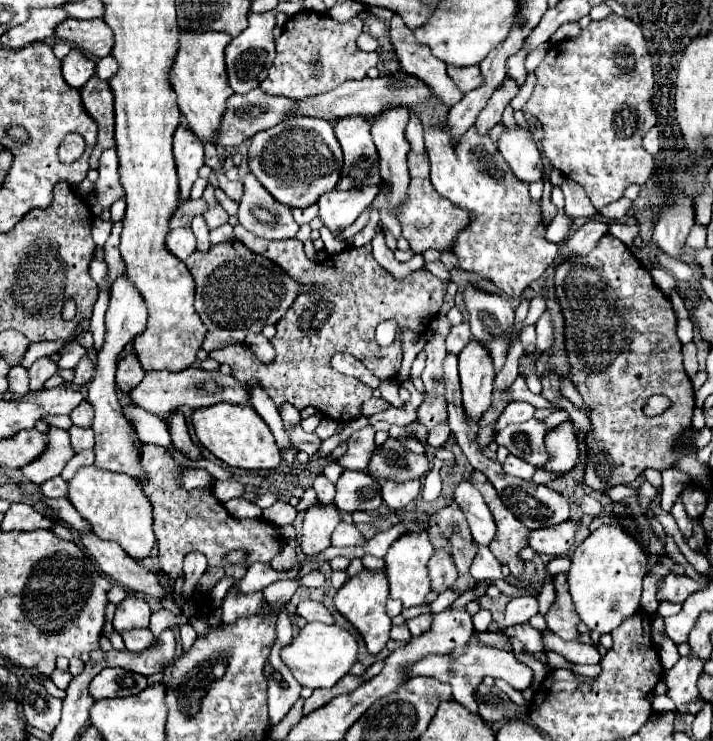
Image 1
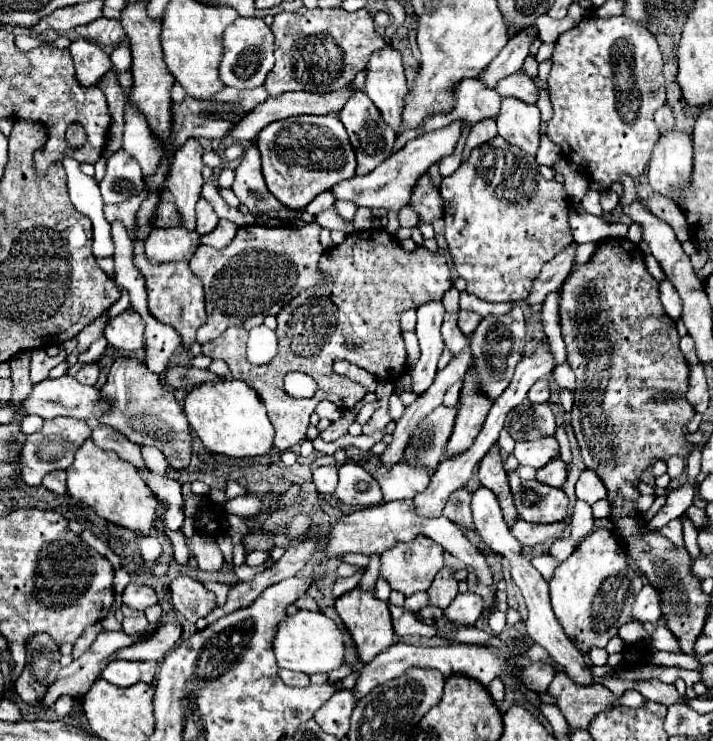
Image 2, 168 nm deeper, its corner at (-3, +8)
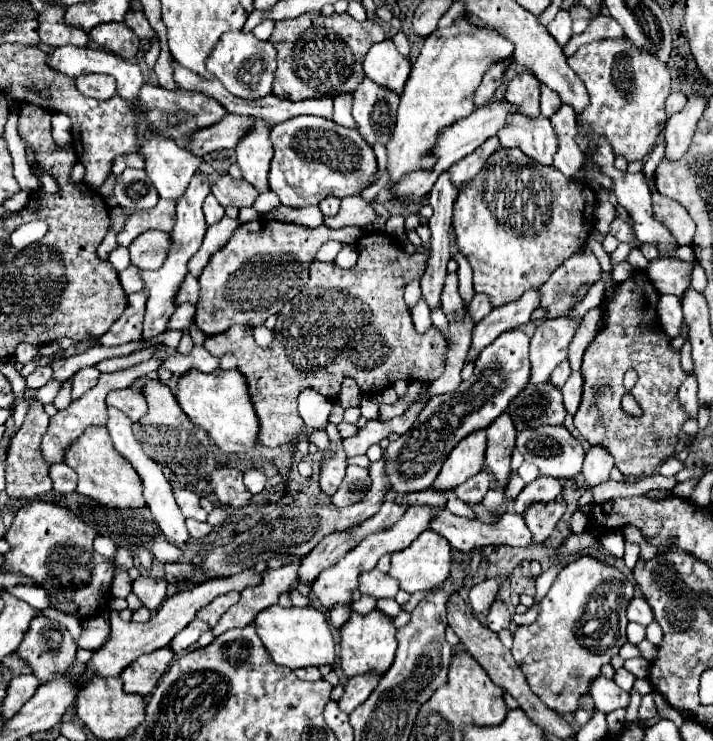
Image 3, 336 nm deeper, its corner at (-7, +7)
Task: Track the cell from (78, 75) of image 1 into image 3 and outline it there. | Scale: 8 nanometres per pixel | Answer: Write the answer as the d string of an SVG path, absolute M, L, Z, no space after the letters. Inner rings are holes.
M108 74L78 76L76 86L84 96L90 96L90 98L96 98L96 100L108 100L116 94L116 82Z

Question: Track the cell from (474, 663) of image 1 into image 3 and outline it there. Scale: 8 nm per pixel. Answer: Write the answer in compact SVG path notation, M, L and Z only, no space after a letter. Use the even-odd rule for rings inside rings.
M374 672L350 678L346 684L346 692L338 702L340 708L346 714L350 714L358 704L362 704L372 694L372 690L378 686L378 682L380 682L380 674L374 674Z

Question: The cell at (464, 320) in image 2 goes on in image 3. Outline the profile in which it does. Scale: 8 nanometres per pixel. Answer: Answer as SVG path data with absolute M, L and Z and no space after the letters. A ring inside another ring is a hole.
M476 294L472 298L472 302L468 304L468 314L470 314L472 322L480 322L484 316L490 314L490 310L492 310L492 304L486 294Z

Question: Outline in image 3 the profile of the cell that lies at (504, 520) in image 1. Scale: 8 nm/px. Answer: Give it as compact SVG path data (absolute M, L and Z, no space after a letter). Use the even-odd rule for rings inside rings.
M508 414L498 416L488 428L488 448L486 448L486 470L500 482L508 484L510 476L510 454L514 450L516 428Z

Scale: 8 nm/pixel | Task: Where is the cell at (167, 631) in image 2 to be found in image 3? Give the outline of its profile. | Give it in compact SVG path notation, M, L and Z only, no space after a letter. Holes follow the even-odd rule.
M192 620L184 630L180 630L178 636L174 636L174 640L170 642L170 650L174 654L180 654L182 650L186 650L188 646L196 644L196 640L200 638L200 634L208 630L208 624L202 622L202 620Z

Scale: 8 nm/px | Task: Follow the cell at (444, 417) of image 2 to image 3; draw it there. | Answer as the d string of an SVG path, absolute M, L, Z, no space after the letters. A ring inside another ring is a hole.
M518 328L500 334L496 342L482 350L474 364L474 374L458 386L458 392L432 398L418 414L414 426L398 440L390 442L384 450L388 462L386 476L396 492L418 492L430 488L452 448L470 432L486 428L496 420L508 408L510 400L526 388L530 376L528 342L530 338Z

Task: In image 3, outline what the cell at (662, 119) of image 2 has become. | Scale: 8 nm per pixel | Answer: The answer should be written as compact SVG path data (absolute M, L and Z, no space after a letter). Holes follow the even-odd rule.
M672 92L665 103L665 112L667 117L681 111L686 104L686 96L682 92Z

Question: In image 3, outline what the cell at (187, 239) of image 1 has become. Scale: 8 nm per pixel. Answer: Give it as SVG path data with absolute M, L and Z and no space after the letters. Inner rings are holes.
M148 230L146 234L140 234L128 250L132 264L140 270L158 270L170 252L170 234Z

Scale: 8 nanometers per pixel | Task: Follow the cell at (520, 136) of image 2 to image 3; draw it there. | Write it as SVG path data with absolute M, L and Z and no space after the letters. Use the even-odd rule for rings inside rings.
M522 72L514 76L506 90L506 100L514 104L522 116L528 118L540 116L538 96L540 96L540 82L530 72Z

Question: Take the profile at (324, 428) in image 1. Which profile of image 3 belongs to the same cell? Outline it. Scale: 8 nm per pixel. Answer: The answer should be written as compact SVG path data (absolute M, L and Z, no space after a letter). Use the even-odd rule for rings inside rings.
M334 424L326 426L328 438L332 440L332 448L324 452L322 456L322 468L320 468L320 488L324 494L332 496L338 486L344 480L344 472L346 472L346 454L342 450L340 444L340 432Z

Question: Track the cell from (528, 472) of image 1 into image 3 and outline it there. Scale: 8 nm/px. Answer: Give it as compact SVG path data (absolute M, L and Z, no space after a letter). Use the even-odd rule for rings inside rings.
M540 426L534 430L524 430L516 436L516 448L524 454L526 462L538 466L540 474L554 476L554 478L572 478L580 472L584 462L584 448L582 442L576 440L564 426Z

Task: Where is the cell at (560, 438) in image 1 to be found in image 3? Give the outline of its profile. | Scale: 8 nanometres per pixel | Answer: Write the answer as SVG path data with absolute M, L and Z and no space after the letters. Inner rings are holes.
M538 476L534 482L526 484L514 502L514 512L522 514L532 502L552 502L562 492L562 484L558 478Z

